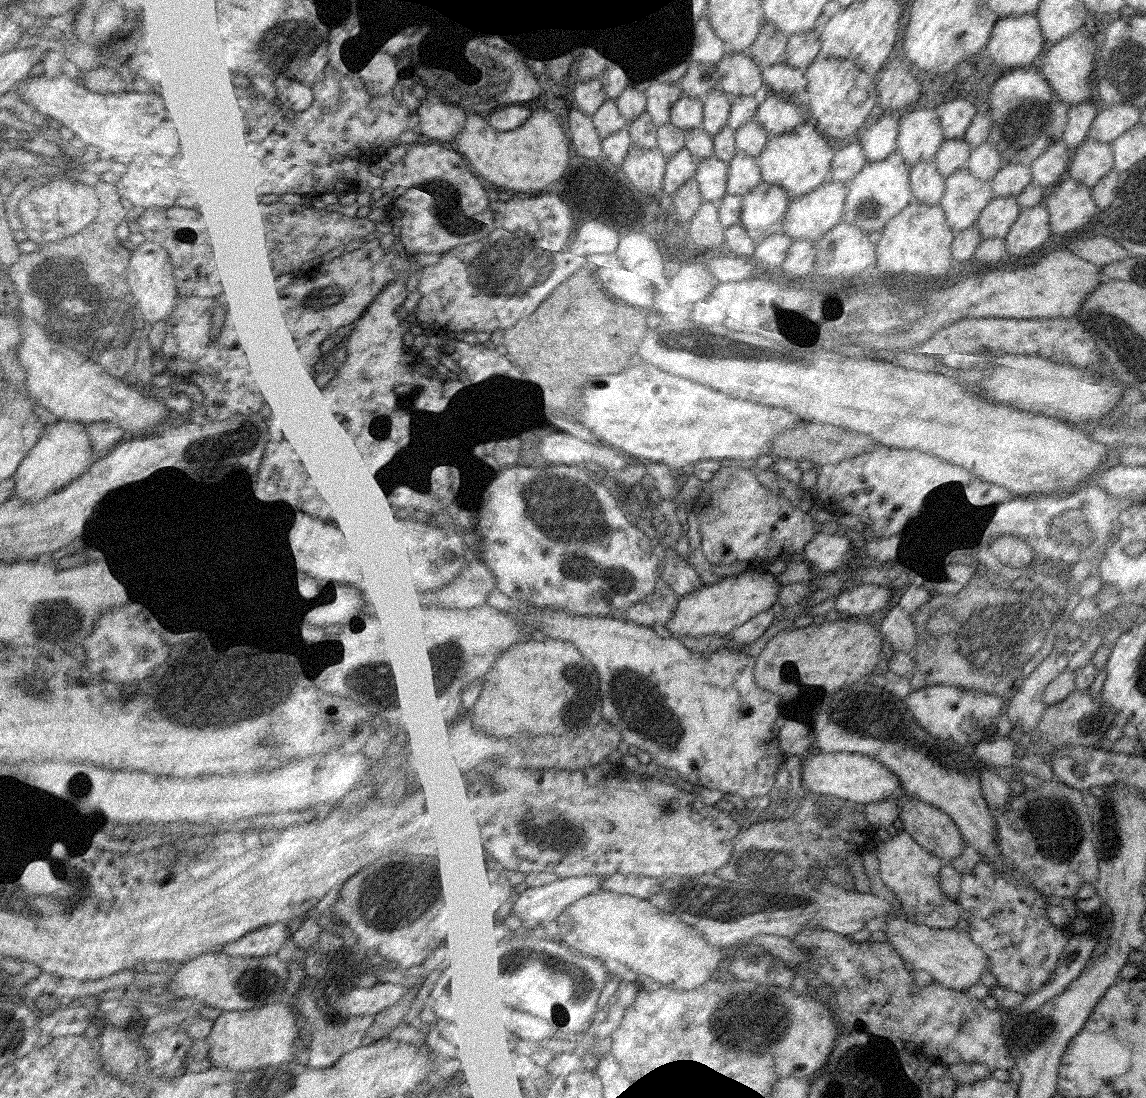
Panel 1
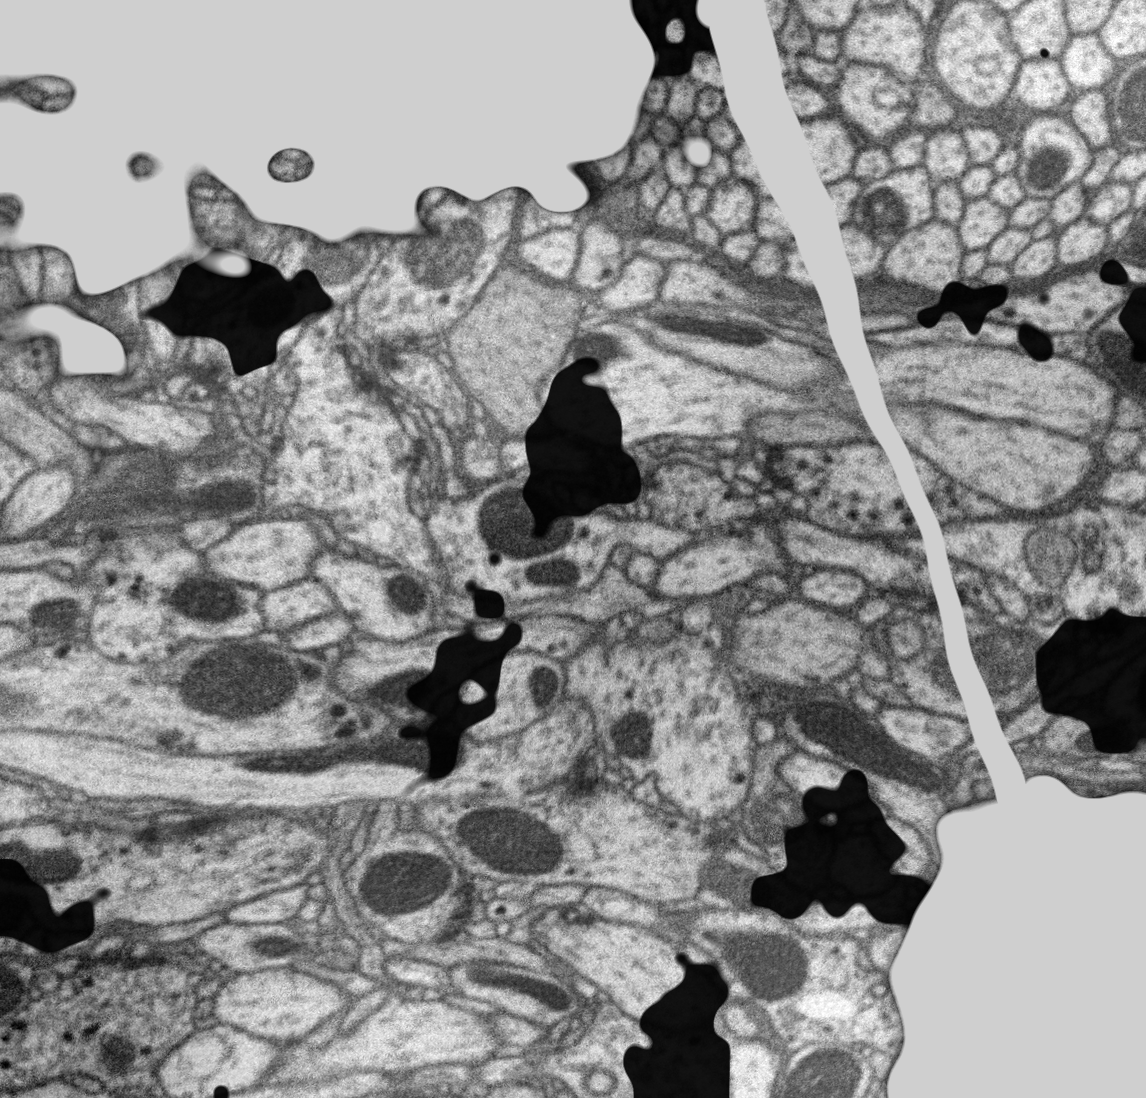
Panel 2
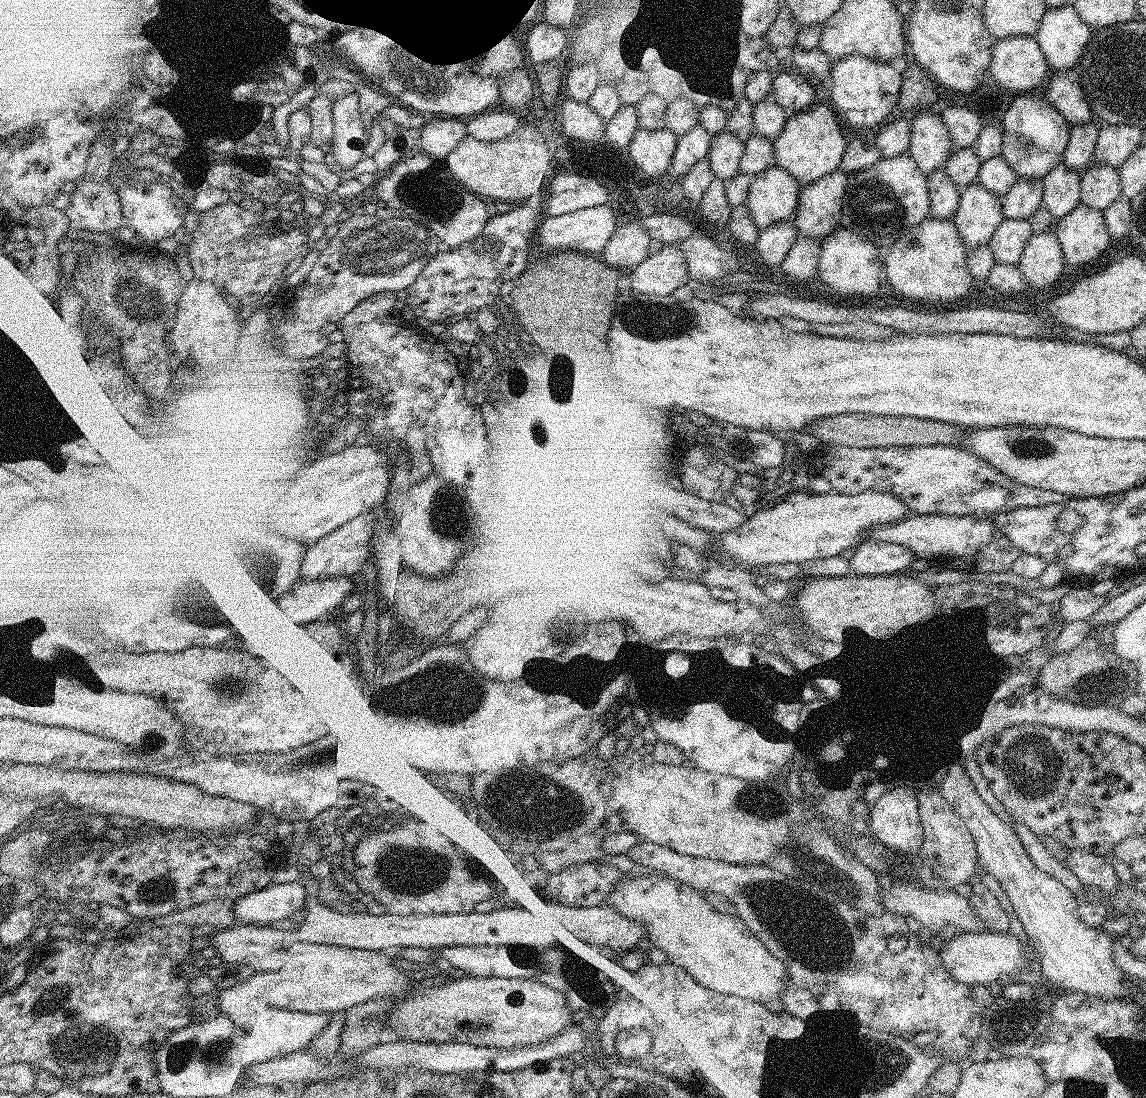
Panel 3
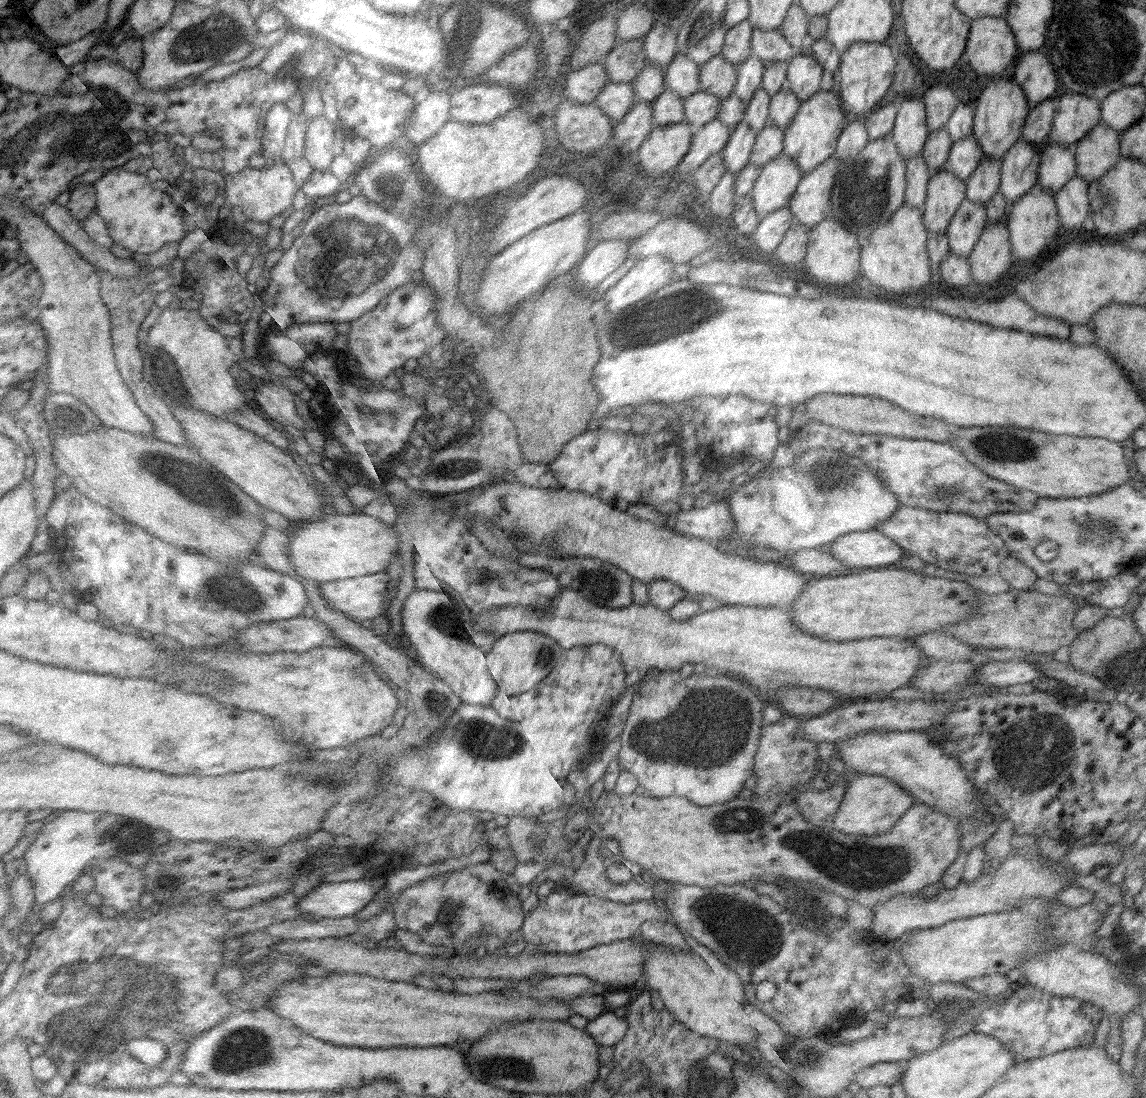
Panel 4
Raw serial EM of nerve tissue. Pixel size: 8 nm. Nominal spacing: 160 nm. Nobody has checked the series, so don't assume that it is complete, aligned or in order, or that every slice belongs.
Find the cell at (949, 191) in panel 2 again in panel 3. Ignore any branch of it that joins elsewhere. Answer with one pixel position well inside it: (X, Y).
(943, 193)

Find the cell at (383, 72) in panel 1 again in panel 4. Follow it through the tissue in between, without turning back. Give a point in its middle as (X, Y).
(318, 142)

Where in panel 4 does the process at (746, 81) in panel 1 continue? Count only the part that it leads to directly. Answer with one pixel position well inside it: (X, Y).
(769, 45)

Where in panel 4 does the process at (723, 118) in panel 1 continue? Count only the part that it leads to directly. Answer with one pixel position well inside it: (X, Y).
(750, 74)

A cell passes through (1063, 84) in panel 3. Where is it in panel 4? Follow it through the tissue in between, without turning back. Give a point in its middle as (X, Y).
(1033, 72)

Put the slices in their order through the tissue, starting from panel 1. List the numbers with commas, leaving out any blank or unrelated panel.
1, 2, 3, 4

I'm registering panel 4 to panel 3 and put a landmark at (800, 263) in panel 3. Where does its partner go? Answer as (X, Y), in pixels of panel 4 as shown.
(793, 235)

